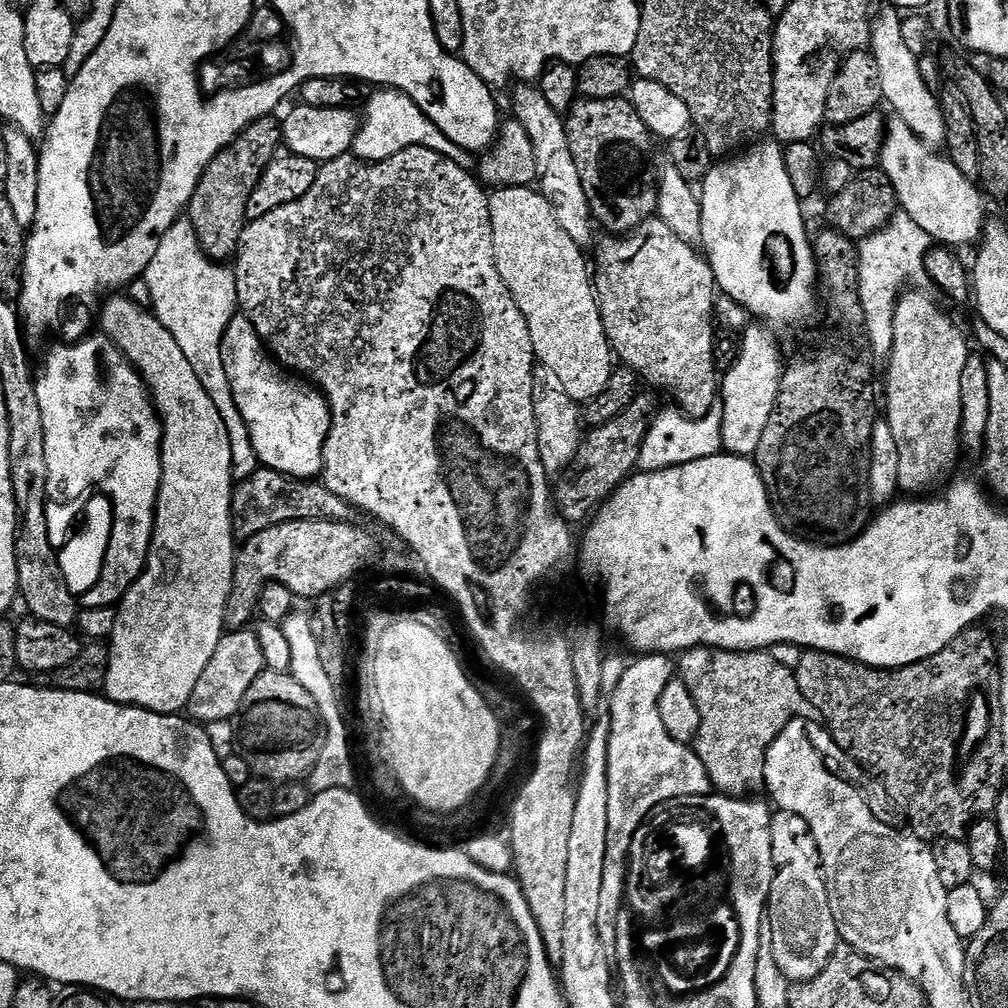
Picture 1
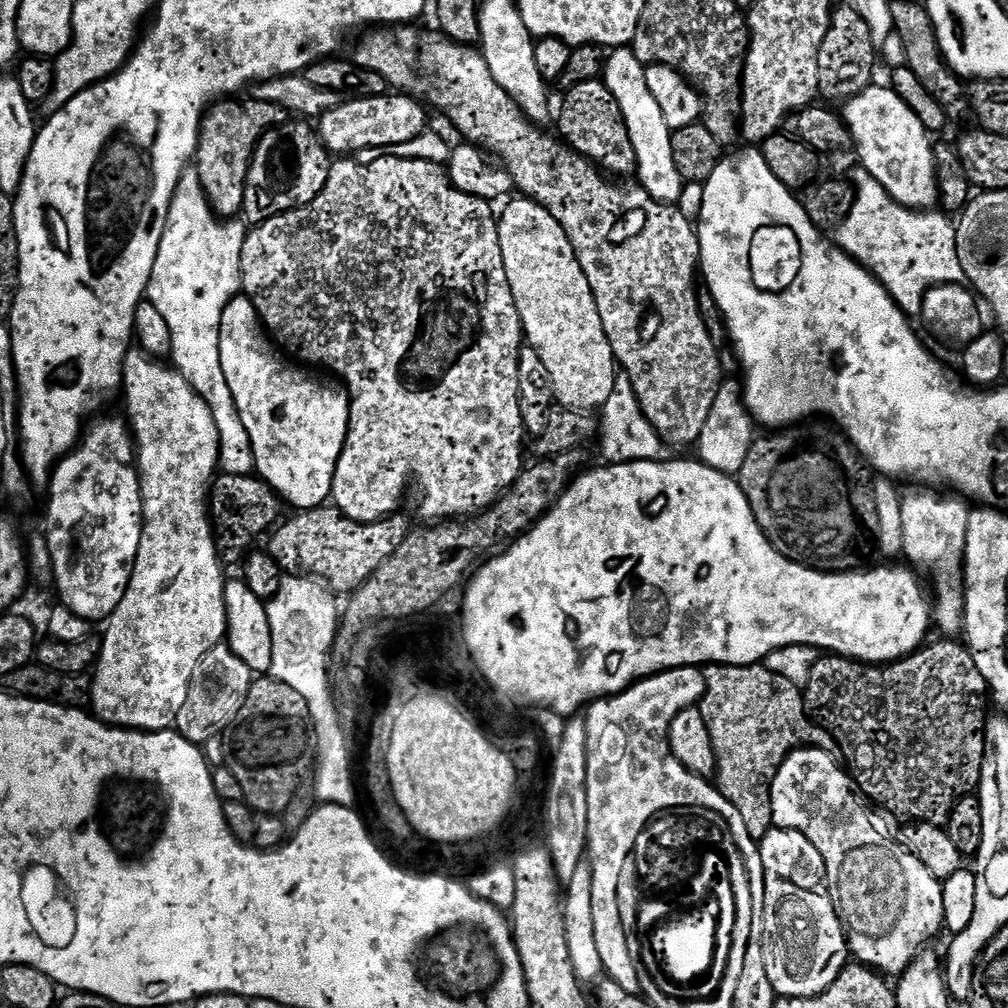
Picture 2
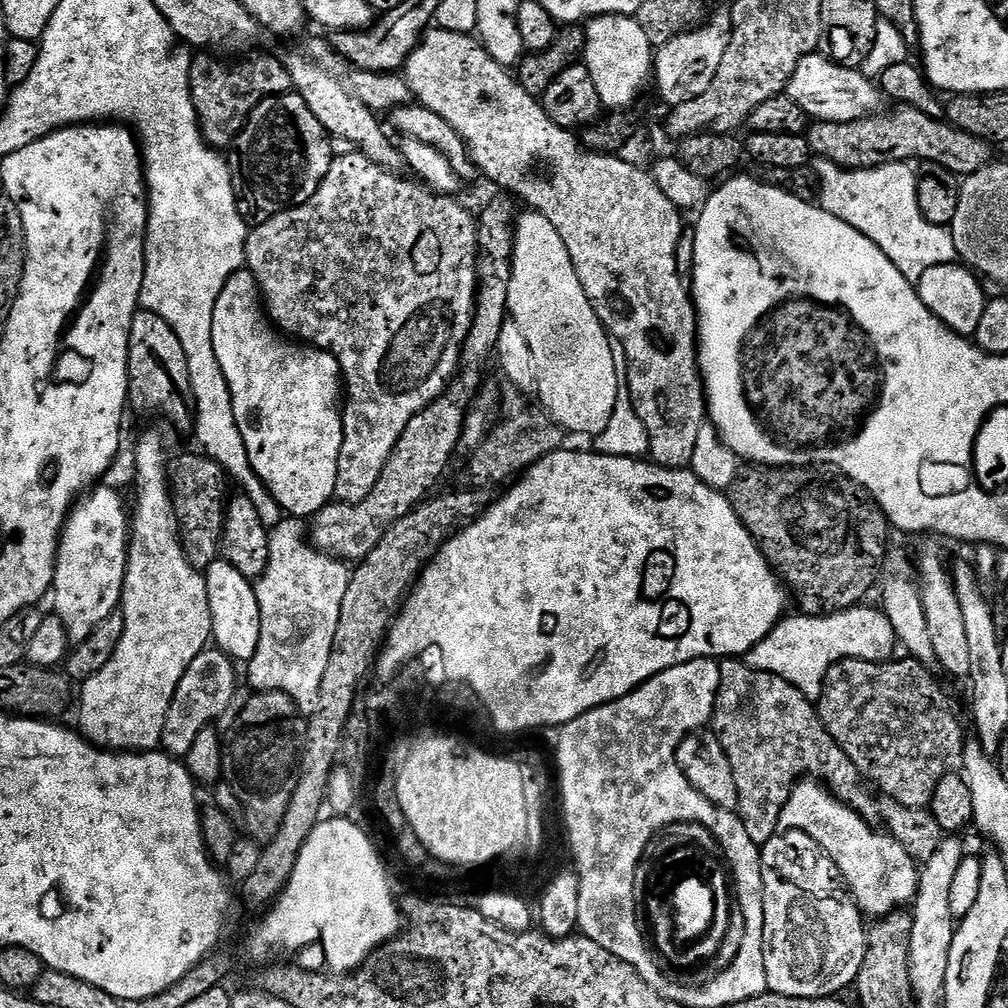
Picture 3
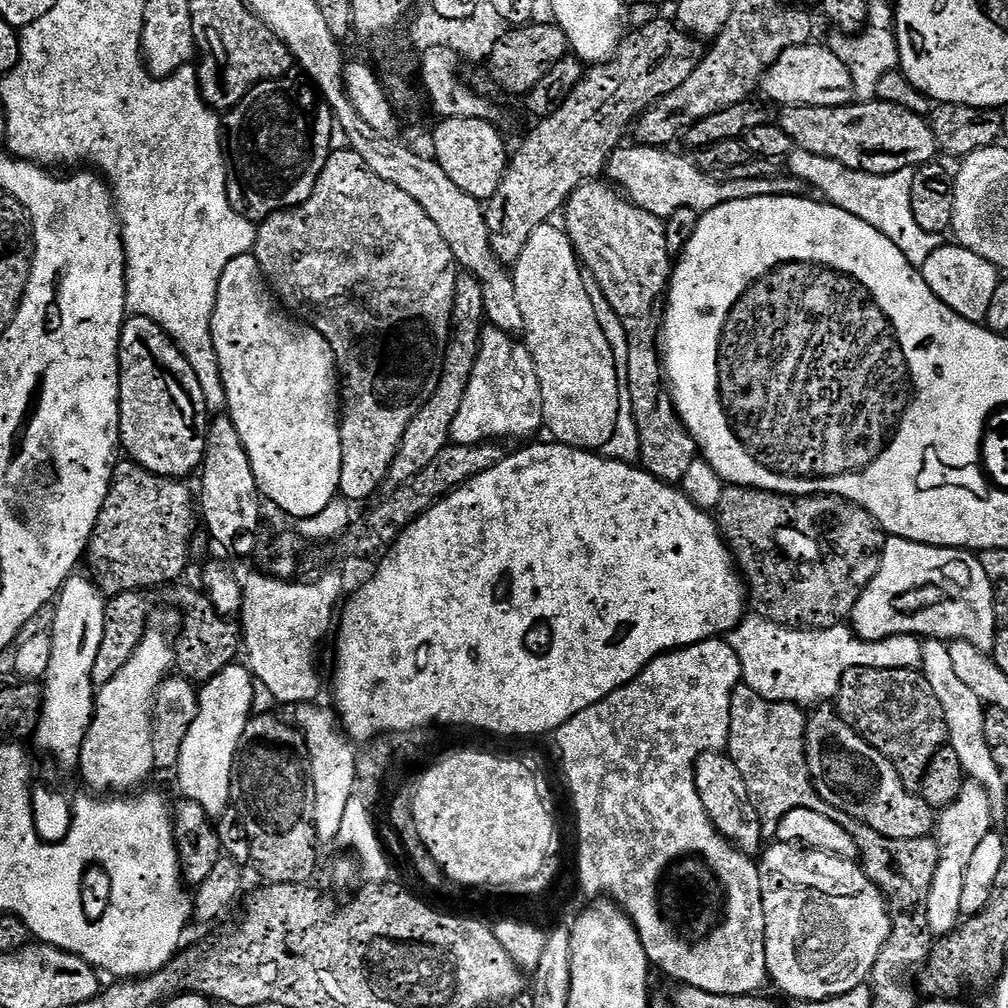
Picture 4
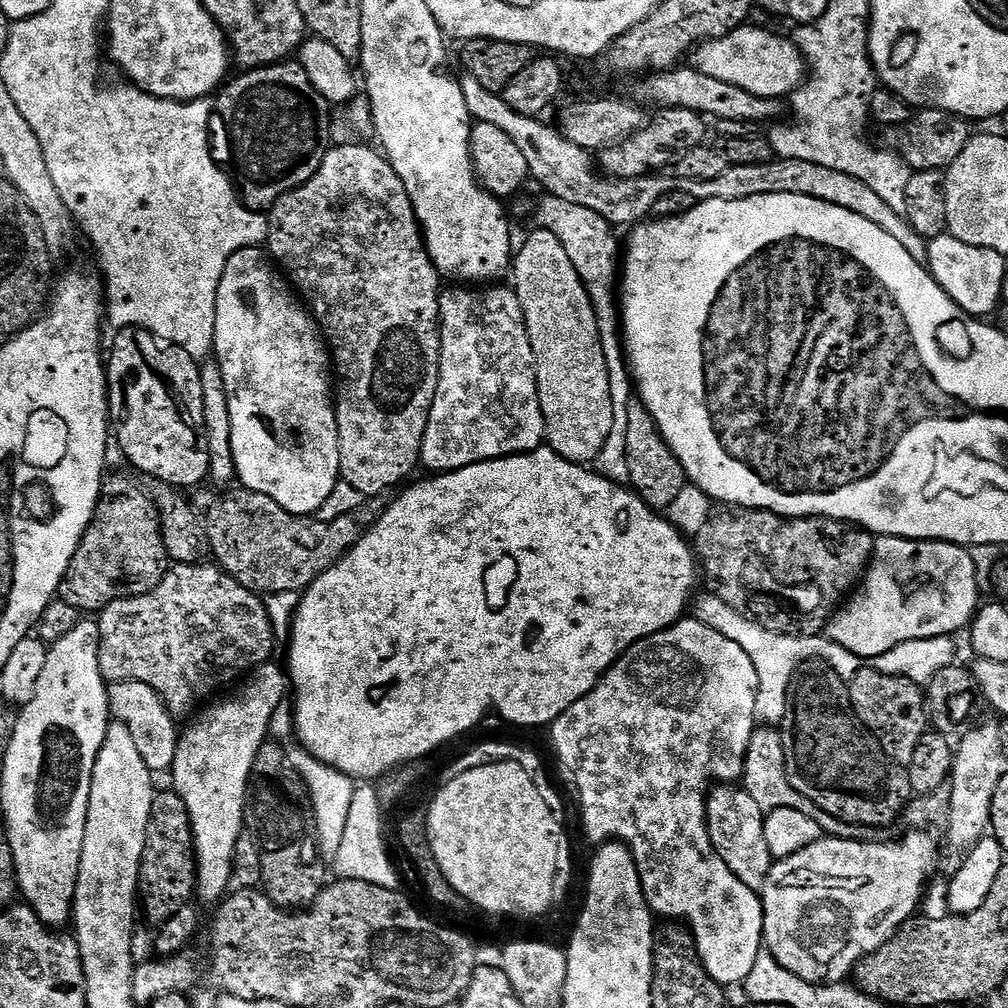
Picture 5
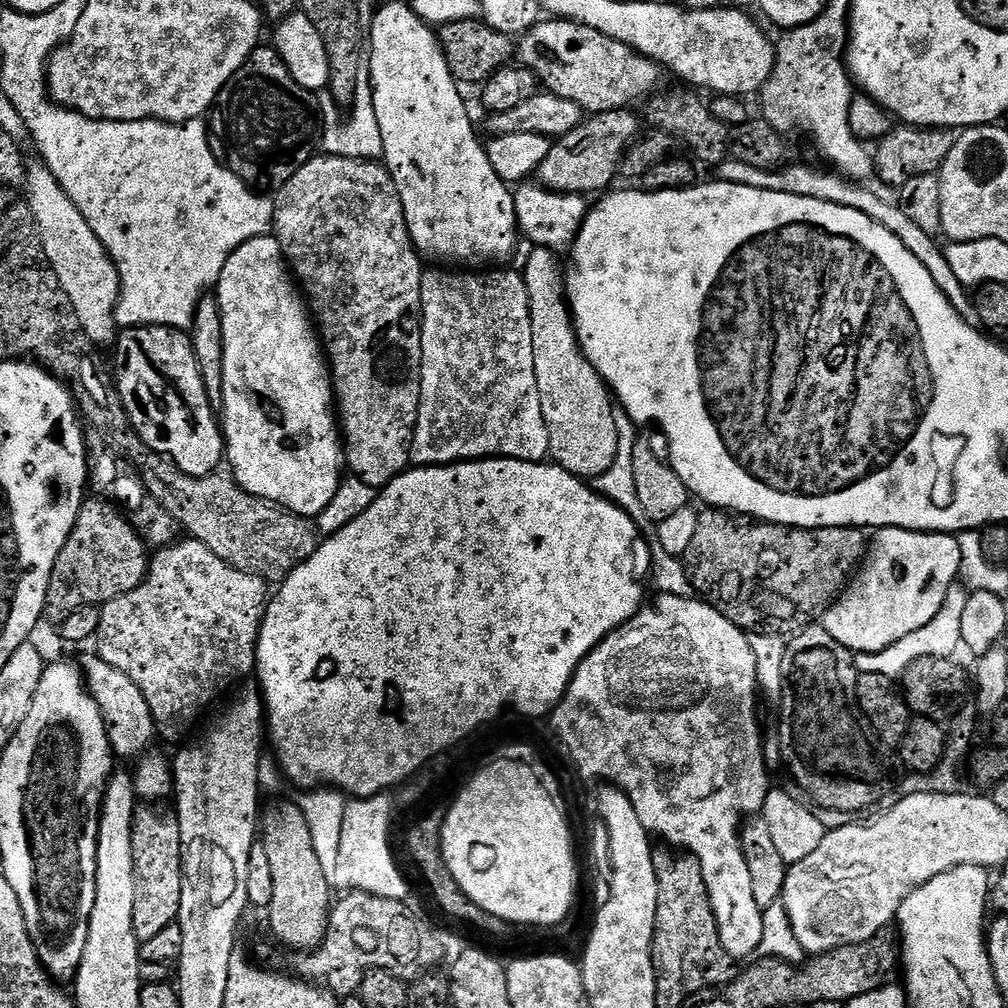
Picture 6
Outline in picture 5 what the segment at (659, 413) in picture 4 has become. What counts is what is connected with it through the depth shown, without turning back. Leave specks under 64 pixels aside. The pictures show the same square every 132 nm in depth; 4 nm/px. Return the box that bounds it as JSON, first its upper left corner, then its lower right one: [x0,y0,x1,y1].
[626,398,686,510]

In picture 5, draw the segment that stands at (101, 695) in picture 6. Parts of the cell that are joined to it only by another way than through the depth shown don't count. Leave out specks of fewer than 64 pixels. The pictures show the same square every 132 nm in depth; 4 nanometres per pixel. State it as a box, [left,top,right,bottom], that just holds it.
[108,680,180,774]

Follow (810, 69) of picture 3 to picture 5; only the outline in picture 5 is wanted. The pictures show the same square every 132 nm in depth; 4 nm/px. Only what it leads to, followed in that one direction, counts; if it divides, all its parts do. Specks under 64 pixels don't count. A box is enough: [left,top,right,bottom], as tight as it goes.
[691,26,806,98]

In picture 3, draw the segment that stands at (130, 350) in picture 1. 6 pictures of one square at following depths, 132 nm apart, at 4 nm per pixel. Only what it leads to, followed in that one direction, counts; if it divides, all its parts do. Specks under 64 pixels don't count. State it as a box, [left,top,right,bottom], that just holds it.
[78,428,213,752]

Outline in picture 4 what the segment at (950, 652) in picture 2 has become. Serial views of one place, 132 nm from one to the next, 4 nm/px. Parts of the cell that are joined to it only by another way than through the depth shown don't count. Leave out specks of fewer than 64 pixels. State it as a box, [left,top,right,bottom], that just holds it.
[835,668,948,789]

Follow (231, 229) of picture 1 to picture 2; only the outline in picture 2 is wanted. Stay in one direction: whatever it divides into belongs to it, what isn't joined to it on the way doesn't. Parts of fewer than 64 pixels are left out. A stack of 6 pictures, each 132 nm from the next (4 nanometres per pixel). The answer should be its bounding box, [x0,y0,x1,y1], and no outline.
[194,98,285,218]

